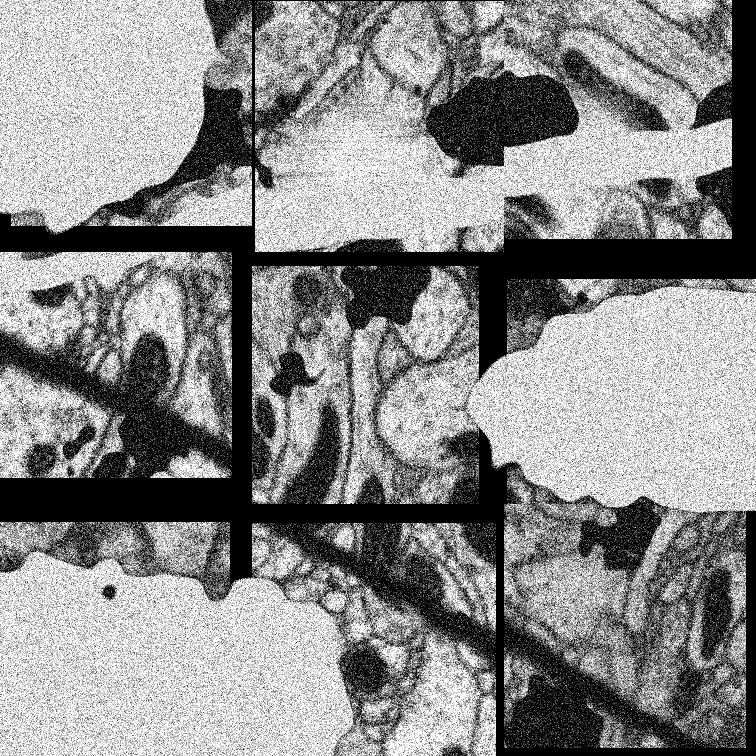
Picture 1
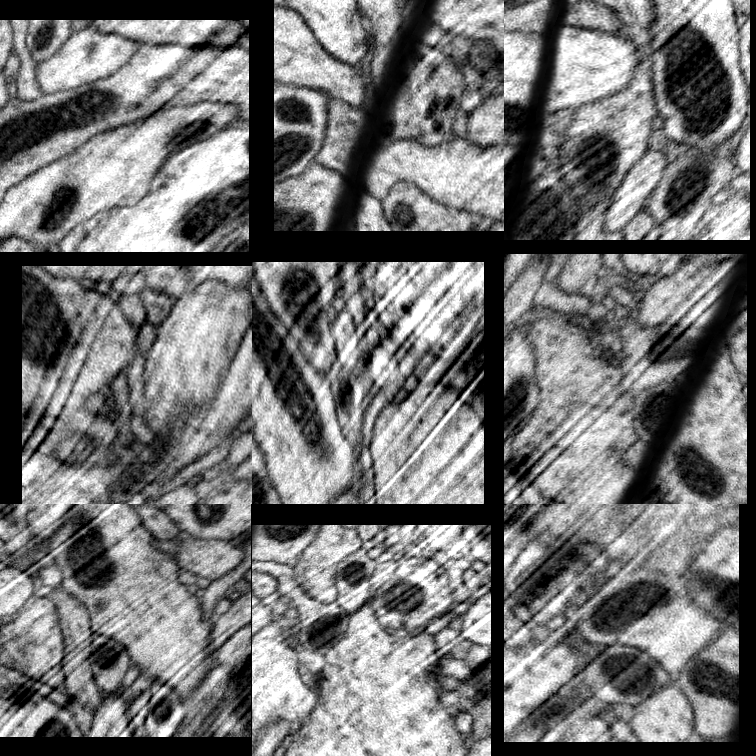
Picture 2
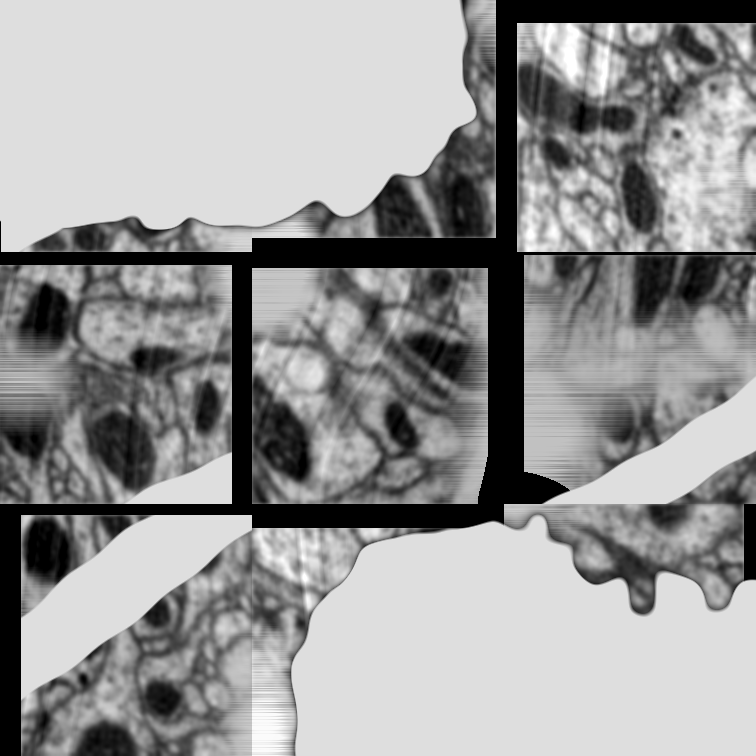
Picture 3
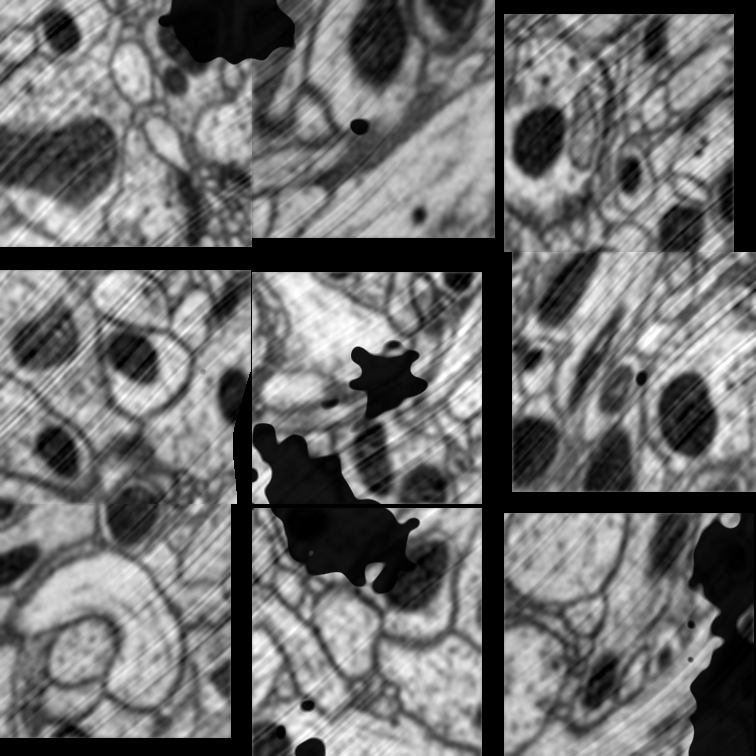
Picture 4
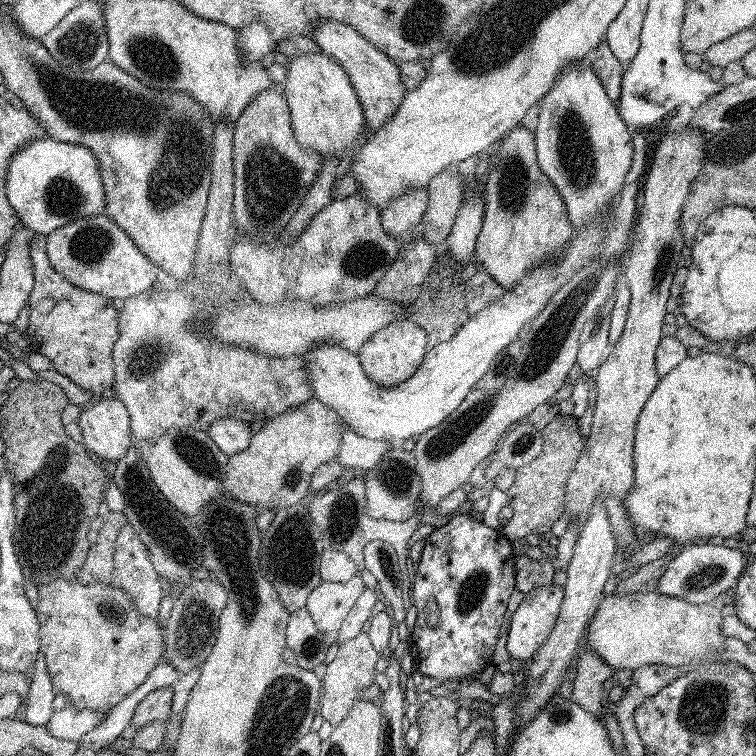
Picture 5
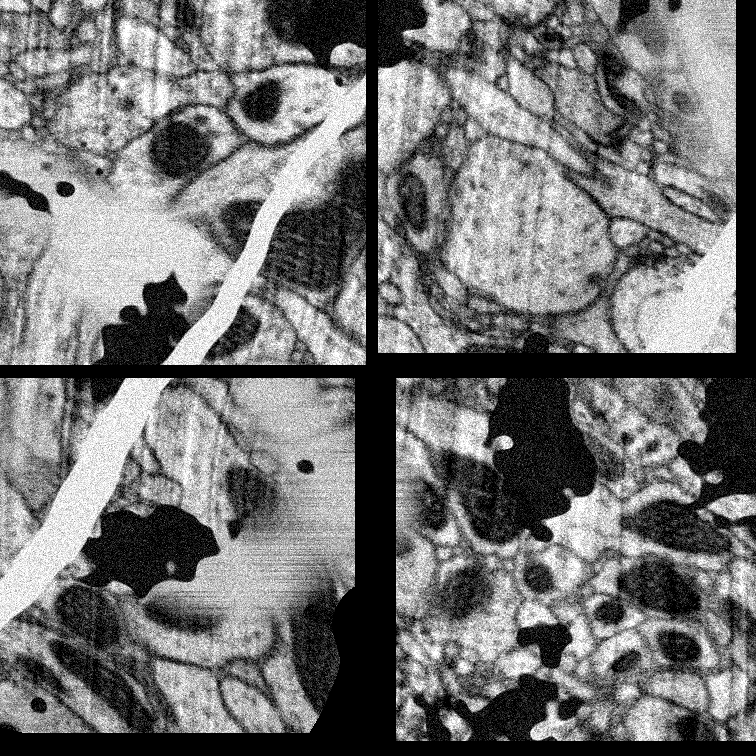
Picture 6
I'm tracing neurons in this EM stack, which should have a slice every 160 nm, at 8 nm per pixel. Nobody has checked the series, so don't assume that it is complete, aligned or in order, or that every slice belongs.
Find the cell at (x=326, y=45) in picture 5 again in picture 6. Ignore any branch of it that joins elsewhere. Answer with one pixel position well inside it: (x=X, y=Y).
(x=333, y=405)

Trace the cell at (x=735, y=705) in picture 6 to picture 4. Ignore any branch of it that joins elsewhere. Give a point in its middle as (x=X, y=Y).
(x=207, y=602)

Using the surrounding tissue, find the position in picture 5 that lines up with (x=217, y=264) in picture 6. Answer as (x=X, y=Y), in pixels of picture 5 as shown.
(x=210, y=180)

